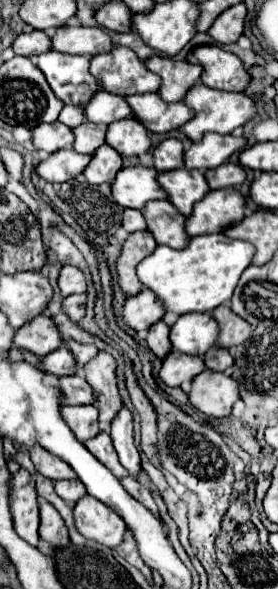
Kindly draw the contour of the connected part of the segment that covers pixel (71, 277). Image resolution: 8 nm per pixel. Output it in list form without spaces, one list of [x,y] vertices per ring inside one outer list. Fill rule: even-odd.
[[[63,266],[57,278],[57,286],[61,290],[61,296],[71,296],[71,294],[81,294],[85,292],[85,276],[79,268],[75,266]]]

